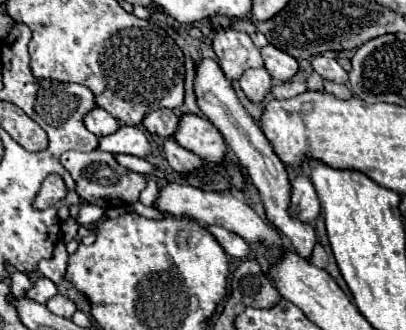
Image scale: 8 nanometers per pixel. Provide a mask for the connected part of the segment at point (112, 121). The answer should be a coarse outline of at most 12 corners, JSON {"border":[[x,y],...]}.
{"border":[[98,106],[86,114],[84,124],[96,136],[120,128],[114,116]]}

